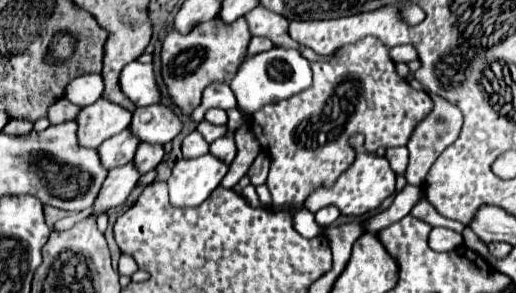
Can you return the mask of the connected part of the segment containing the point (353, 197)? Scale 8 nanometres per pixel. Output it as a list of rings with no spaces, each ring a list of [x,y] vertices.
[[[356,134],[349,140],[351,146],[357,152],[355,162],[349,166],[349,170],[345,170],[339,180],[331,186],[331,188],[321,188],[315,190],[307,200],[305,200],[305,208],[311,212],[321,210],[323,206],[337,206],[341,210],[341,214],[351,214],[351,216],[363,216],[371,210],[375,210],[387,196],[391,196],[395,192],[395,172],[391,170],[387,158],[375,156],[375,154],[367,154],[363,148],[364,136]]]

